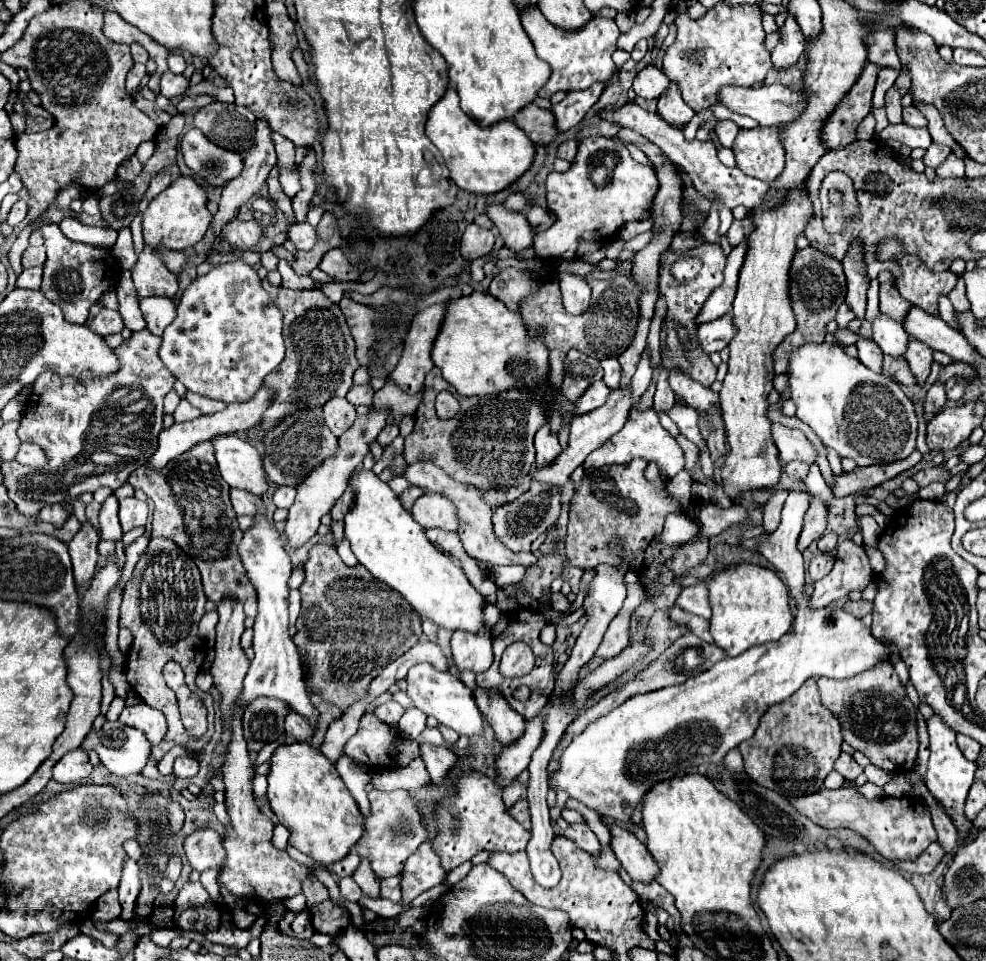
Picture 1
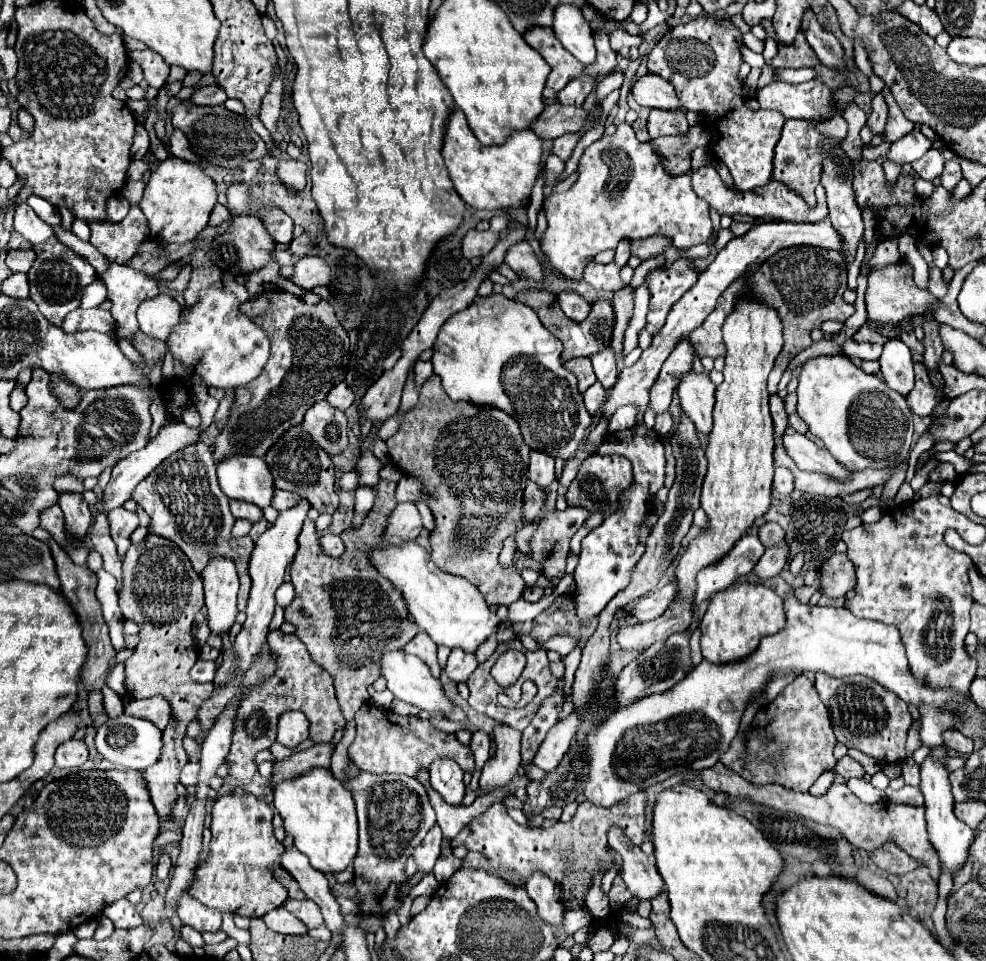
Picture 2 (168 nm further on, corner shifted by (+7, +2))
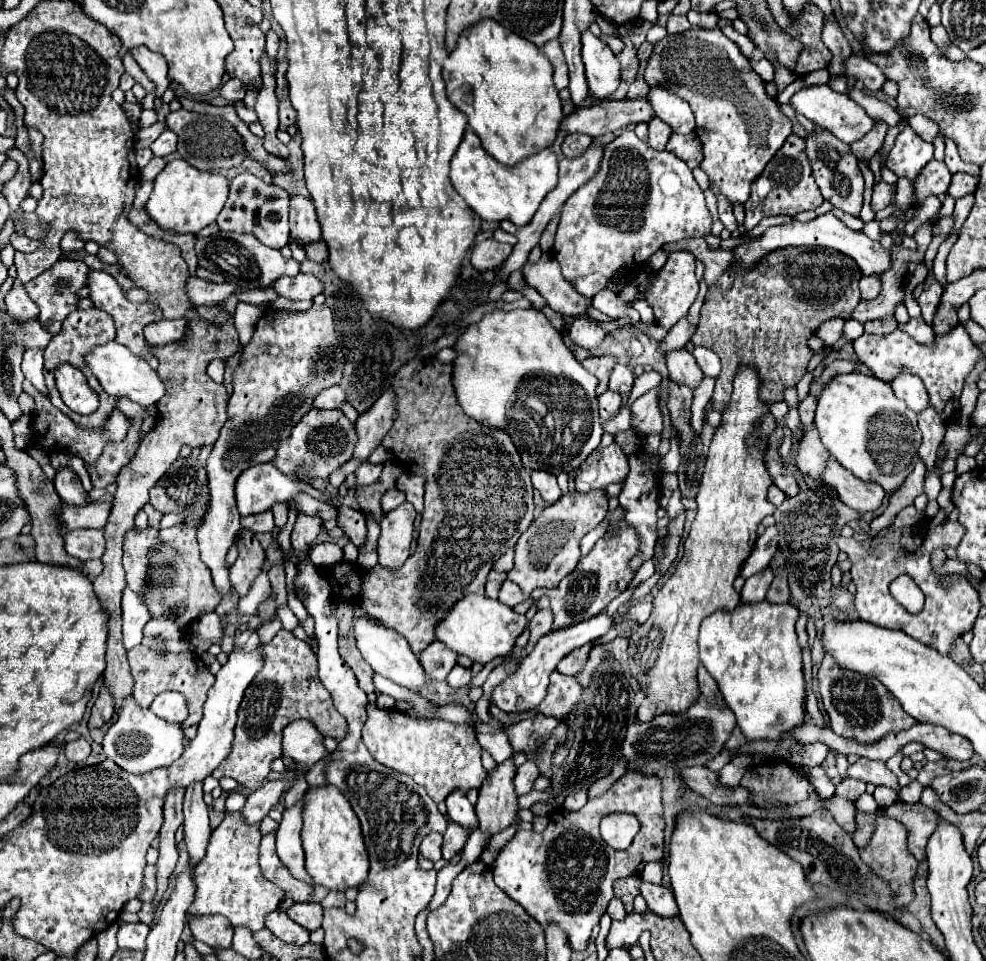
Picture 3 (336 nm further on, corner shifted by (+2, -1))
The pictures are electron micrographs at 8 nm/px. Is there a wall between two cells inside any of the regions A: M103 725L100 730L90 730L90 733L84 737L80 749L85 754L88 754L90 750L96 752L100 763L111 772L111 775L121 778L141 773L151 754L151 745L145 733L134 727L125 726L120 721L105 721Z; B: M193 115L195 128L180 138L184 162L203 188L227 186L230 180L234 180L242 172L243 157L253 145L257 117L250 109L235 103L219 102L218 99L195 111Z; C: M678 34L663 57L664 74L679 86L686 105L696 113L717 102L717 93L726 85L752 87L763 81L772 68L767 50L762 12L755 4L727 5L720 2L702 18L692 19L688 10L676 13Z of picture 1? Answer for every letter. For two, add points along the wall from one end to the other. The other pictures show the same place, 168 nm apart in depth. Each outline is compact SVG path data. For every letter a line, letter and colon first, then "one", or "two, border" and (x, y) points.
A: one
B: two, border (195, 127), (216, 144), (226, 149), (234, 149), (243, 156)
C: one

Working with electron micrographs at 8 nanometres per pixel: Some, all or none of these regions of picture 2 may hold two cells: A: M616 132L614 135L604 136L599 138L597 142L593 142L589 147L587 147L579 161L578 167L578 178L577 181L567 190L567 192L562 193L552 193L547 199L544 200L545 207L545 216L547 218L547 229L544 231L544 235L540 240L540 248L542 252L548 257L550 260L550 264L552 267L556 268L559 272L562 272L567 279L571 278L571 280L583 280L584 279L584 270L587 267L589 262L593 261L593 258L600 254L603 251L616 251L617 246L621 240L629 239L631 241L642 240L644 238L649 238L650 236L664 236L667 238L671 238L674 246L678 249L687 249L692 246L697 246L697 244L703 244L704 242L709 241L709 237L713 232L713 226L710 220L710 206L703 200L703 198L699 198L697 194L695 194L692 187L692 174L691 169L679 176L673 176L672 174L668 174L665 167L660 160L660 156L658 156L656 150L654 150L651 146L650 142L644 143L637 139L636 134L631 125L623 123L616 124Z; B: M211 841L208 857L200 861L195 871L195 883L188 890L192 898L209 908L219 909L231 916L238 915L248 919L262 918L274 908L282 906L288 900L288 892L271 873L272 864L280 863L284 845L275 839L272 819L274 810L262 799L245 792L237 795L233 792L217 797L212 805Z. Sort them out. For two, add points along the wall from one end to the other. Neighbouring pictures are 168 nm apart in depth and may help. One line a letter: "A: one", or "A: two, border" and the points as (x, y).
A: one
B: one

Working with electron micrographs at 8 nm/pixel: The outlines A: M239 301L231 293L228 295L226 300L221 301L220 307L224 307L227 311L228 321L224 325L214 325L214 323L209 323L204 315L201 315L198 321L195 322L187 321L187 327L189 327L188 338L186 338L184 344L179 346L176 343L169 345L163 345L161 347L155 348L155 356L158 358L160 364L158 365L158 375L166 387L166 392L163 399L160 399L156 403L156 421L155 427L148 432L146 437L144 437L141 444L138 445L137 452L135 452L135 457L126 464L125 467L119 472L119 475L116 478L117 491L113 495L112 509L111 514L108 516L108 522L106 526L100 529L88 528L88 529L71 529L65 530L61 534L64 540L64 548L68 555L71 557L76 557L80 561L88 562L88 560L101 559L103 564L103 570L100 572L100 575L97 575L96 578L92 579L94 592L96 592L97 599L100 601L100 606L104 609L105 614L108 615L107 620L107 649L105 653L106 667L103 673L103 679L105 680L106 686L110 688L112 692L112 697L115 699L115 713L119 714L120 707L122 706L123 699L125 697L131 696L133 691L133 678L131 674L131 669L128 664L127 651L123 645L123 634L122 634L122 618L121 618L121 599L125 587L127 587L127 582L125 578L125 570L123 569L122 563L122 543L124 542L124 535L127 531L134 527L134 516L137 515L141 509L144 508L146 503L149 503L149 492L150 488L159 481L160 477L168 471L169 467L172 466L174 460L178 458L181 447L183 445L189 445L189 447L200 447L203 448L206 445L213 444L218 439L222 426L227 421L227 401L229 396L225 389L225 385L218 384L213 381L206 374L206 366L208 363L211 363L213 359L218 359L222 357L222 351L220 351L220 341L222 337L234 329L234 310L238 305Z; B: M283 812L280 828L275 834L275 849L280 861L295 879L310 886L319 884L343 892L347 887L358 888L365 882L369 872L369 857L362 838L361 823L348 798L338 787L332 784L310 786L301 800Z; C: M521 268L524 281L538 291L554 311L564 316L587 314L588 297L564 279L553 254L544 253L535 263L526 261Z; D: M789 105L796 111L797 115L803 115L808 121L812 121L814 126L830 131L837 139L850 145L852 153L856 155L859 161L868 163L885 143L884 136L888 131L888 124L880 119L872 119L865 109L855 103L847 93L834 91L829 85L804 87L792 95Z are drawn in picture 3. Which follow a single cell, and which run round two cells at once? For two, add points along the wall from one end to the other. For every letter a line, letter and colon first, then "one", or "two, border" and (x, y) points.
A: two, border (103, 528), (104, 549), (101, 558)
B: two, border (301, 799), (301, 846), (304, 854), (305, 871), (311, 877), (314, 884)
C: one
D: two, border (875, 120), (870, 129), (859, 139), (849, 144)

